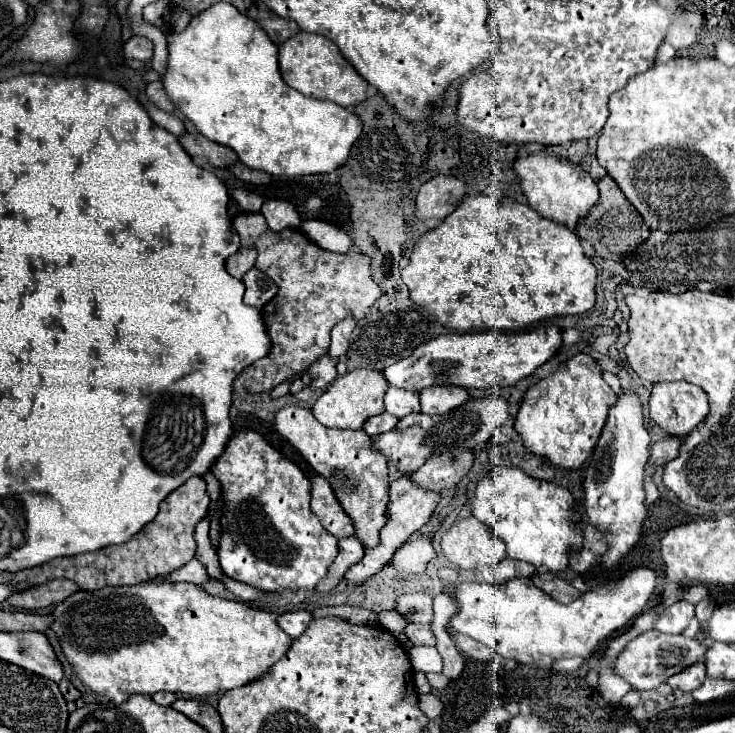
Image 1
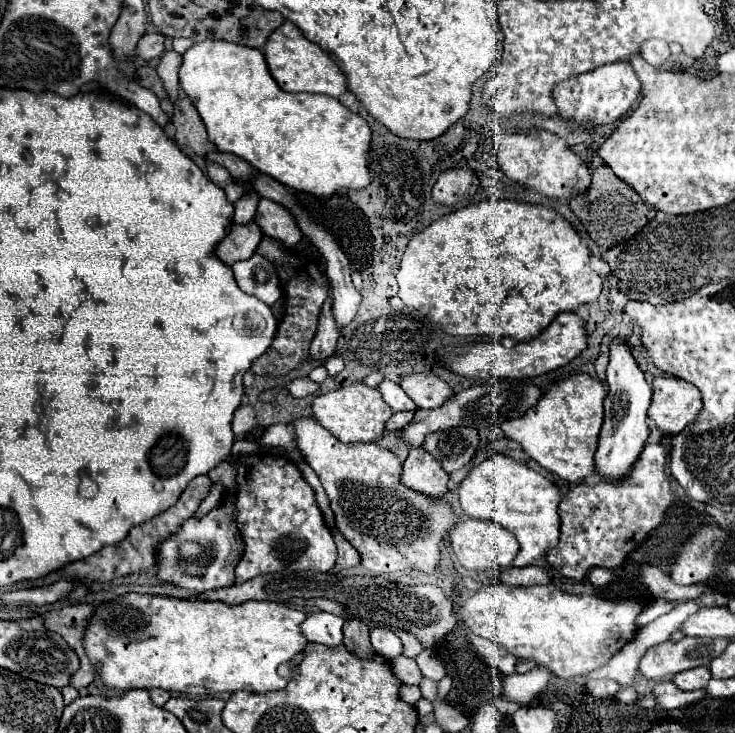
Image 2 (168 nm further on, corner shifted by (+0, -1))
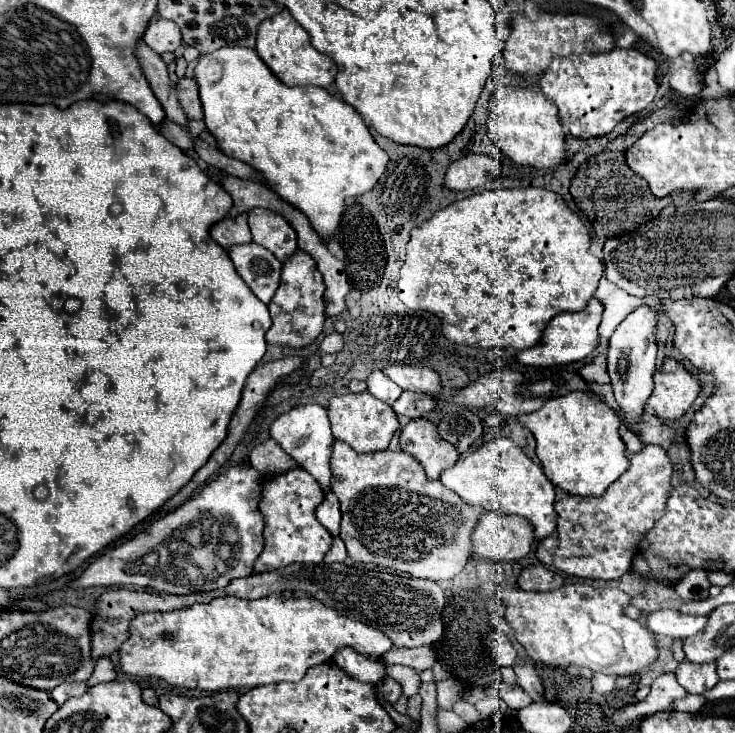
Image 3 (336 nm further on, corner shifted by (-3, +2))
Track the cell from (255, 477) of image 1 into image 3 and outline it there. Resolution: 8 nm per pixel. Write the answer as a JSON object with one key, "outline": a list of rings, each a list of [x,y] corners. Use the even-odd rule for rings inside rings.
{"outline":[[[294,467],[286,473],[278,473],[262,481],[262,501],[258,509],[264,517],[264,549],[254,561],[254,573],[274,571],[292,563],[324,563],[324,557],[332,545],[332,535],[316,519],[316,507],[322,501],[324,491],[320,489],[318,481],[302,467]]]}

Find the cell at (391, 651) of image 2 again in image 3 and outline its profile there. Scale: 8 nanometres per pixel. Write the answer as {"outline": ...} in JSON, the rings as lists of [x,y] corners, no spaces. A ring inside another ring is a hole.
{"outline":[[[270,595],[254,601],[244,601],[236,597],[218,597],[210,603],[198,603],[184,609],[136,615],[130,621],[130,637],[122,643],[118,659],[120,671],[126,675],[142,679],[156,677],[176,687],[214,693],[242,687],[252,689],[280,681],[298,681],[310,667],[330,661],[334,651],[344,645],[356,647],[358,653],[372,657],[382,657],[394,647],[394,643],[382,631],[338,615],[332,607],[326,607],[318,599],[286,599],[282,595]]]}

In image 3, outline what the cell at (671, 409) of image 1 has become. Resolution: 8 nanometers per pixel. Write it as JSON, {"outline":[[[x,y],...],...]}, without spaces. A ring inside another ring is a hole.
{"outline":[[[664,359],[662,367],[654,373],[654,391],[652,391],[652,397],[648,401],[648,407],[652,407],[654,415],[660,417],[660,419],[666,419],[666,421],[672,421],[672,419],[680,419],[694,403],[696,395],[698,395],[698,381],[674,359]]]}

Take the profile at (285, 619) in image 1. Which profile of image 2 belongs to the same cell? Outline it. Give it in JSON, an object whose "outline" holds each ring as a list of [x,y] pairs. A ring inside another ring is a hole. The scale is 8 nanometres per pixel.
{"outline":[[[327,612],[309,614],[307,620],[301,624],[301,630],[309,642],[317,642],[329,648],[343,644],[341,628],[343,628],[343,618]]]}

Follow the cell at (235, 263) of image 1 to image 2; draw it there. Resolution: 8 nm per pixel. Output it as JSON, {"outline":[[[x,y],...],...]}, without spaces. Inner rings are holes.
{"outline":[[[255,222],[237,226],[231,226],[231,232],[215,244],[215,254],[229,266],[233,266],[237,260],[251,258],[257,250],[257,244],[261,242],[261,230]]]}

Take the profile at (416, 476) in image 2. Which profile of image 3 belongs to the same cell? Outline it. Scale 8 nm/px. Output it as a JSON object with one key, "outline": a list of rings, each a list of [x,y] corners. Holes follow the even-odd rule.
{"outline":[[[426,419],[410,421],[400,433],[402,451],[414,455],[428,479],[438,481],[440,473],[458,461],[458,451],[444,439],[438,439],[436,425]]]}

